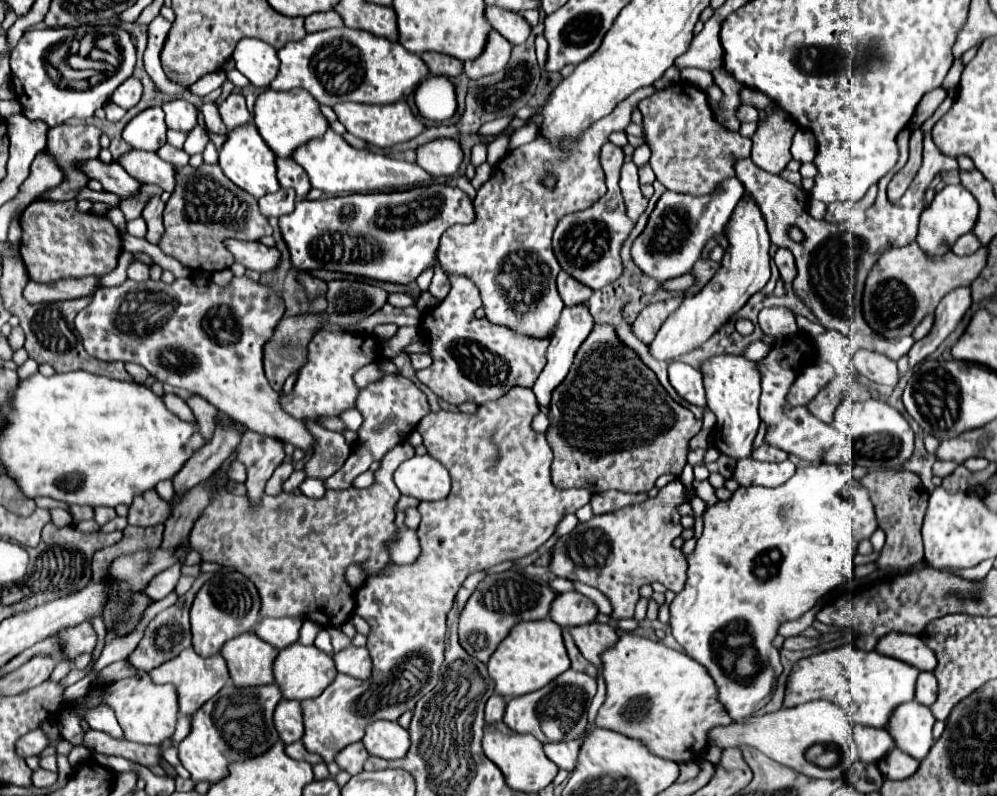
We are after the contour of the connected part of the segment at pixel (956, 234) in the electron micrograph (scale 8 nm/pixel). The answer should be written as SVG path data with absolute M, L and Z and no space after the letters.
M946 186L944 190L940 190L934 200L930 202L930 206L922 212L920 216L920 230L918 230L918 246L930 254L930 256L942 256L946 252L950 252L950 246L966 232L972 232L974 224L978 218L978 202L972 198L972 194L962 186Z

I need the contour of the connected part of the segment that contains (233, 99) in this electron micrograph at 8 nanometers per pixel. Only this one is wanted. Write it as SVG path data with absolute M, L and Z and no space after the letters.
M232 92L218 108L220 108L220 116L222 116L224 124L228 126L228 130L234 130L252 120L252 114L248 112L244 96L240 92Z

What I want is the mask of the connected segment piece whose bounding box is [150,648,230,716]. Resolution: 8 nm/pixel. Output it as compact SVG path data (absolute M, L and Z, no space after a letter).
M192 648L182 650L182 654L178 654L176 658L164 662L162 666L154 668L150 672L152 680L156 684L172 684L178 690L178 706L180 706L180 714L182 716L192 716L204 702L208 702L216 692L220 692L220 688L228 682L228 668L226 662L220 654L214 654L210 658L202 658L198 656Z

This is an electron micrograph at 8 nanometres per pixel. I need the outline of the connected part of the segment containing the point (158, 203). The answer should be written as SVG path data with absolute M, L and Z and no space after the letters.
M152 196L148 204L144 206L142 217L147 224L146 240L152 244L158 244L162 234L164 234L163 213L165 203L160 200L160 196Z

